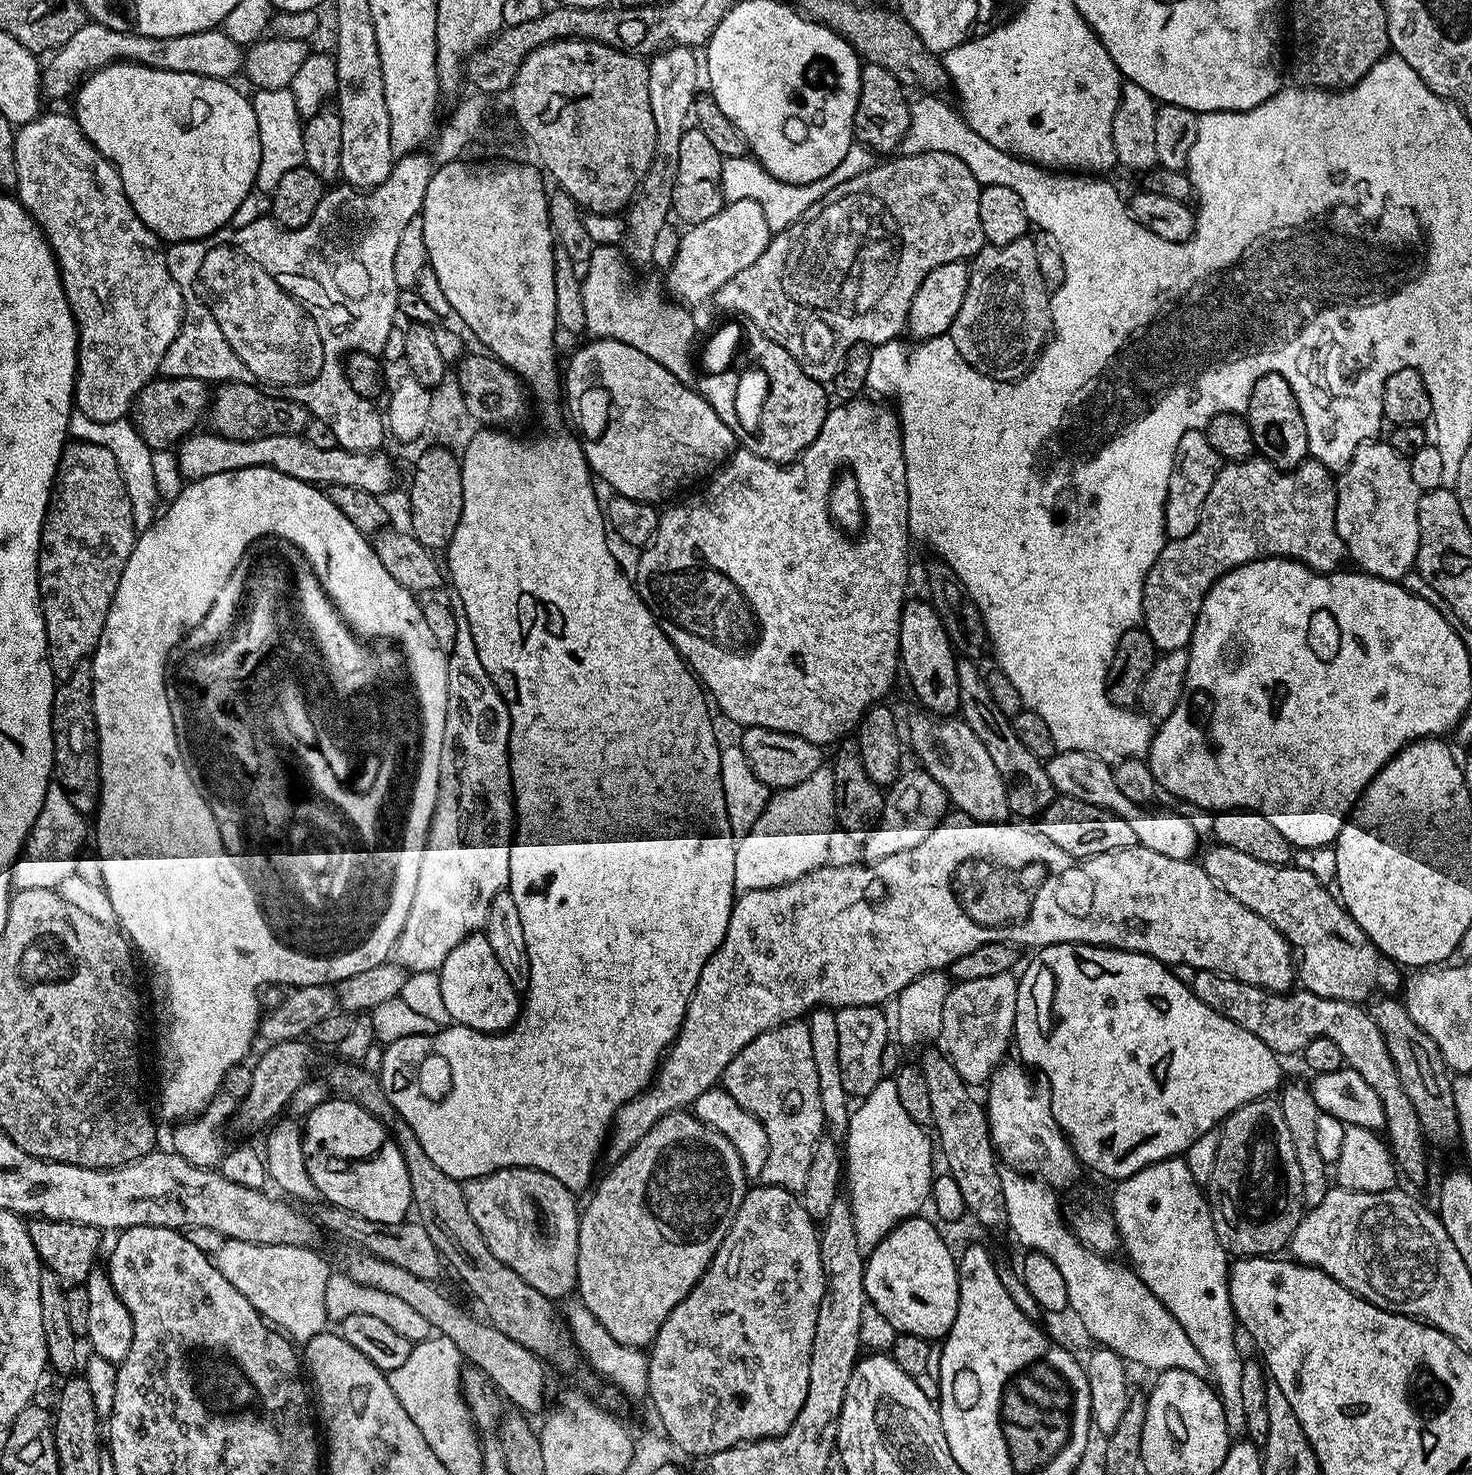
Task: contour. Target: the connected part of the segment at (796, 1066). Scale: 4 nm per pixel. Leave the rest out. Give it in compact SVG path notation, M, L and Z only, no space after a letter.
M807 1023L783 1024L758 1034L758 1038L747 1044L730 1066L726 1066L722 1087L734 1102L743 1104L747 1112L754 1114L766 1130L768 1157L759 1179L779 1188L803 1188L818 1132L826 1128Z

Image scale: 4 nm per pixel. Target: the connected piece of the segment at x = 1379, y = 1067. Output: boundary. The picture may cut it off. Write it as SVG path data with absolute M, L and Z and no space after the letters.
M1196 970L1191 975L1190 987L1199 1000L1206 1002L1210 1010L1222 1014L1222 1018L1230 1018L1230 1022L1242 1026L1242 1030L1262 1038L1262 1042L1266 1042L1266 1046L1270 1046L1274 1053L1303 1053L1307 1044L1315 1039L1326 1038L1334 1042L1341 1050L1343 1063L1362 1074L1362 1079L1374 1089L1374 1094L1378 1094L1378 1102L1382 1102L1382 1114L1386 1114L1383 1131L1388 1132L1386 1143L1399 1175L1403 1179L1405 1176L1412 1184L1427 1182L1428 1156L1424 1153L1424 1131L1406 1090L1402 1090L1402 1078L1398 1078L1398 1070L1390 1058L1390 1052L1386 1050L1382 1032L1378 1030L1367 1007L1351 1000L1322 998L1303 990L1292 990L1287 994L1268 992L1264 988L1221 976L1219 972Z

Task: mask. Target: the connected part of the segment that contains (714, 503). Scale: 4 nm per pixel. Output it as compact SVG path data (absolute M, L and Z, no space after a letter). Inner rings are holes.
M864 399L840 402L837 403L837 408L836 405L829 407L821 432L793 463L776 463L759 456L748 446L733 452L720 465L715 475L703 485L705 488L697 496L660 512L660 521L652 541L639 553L641 556L636 564L636 576L634 572L636 592L660 623L666 638L670 638L680 657L691 668L692 675L707 689L710 696L712 691L711 699L714 704L716 699L717 706L734 723L744 728L769 728L775 732L806 738L811 744L835 745L847 737L844 735L848 731L849 735L859 725L865 710L885 699L884 695L891 690L892 683L896 680L896 672L898 676L900 619L906 603L904 591L908 588L908 540L910 541L904 437L900 431L900 417L893 409L891 412L884 404L875 404L872 400ZM841 470L847 470L855 476L864 507L866 527L855 538L849 538L837 528L828 512L830 490Z

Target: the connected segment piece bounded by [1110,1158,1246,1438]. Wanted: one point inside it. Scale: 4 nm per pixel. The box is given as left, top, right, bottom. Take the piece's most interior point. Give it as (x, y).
(1164, 1220)

